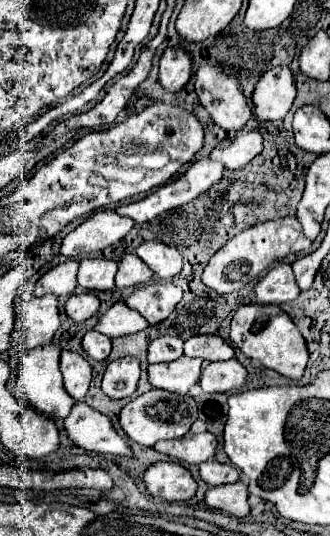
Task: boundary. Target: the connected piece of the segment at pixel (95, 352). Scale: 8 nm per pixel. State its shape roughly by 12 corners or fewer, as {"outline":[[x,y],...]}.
{"outline":[[96,330],[84,336],[82,348],[102,362],[110,354],[110,338]]}

